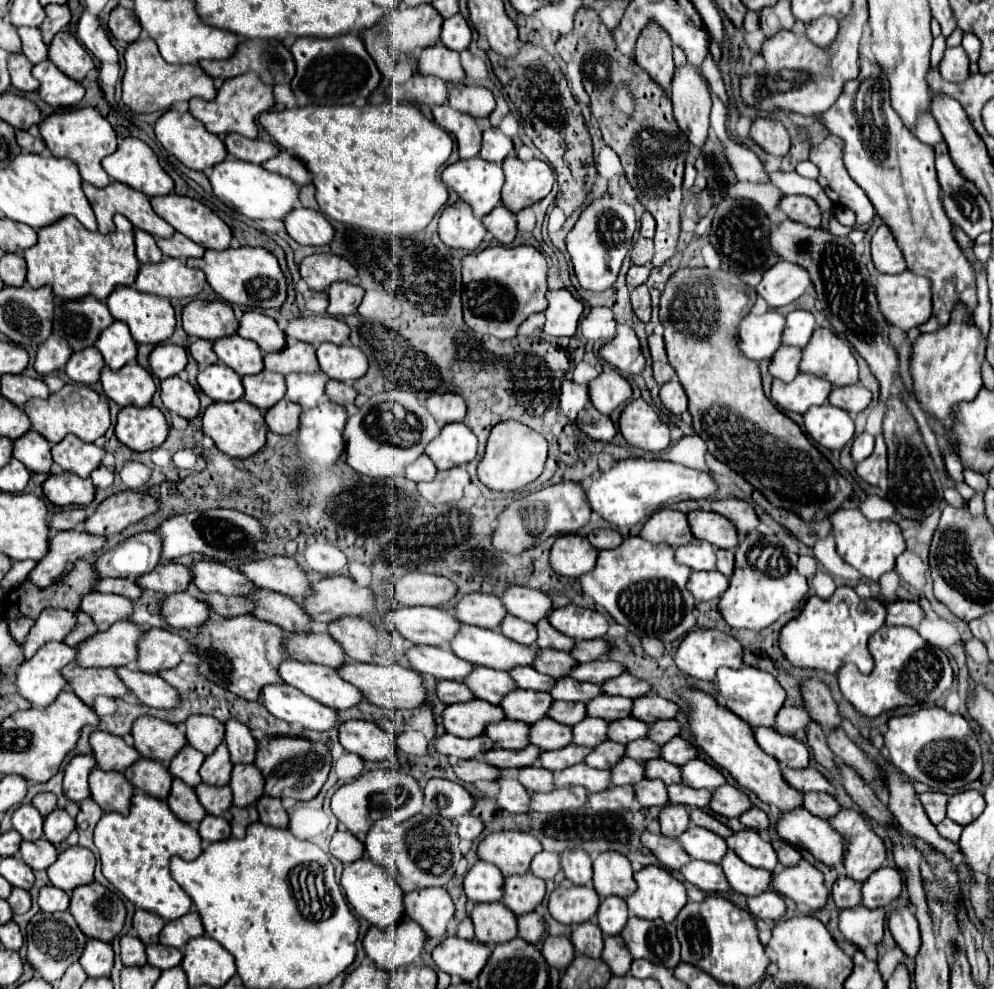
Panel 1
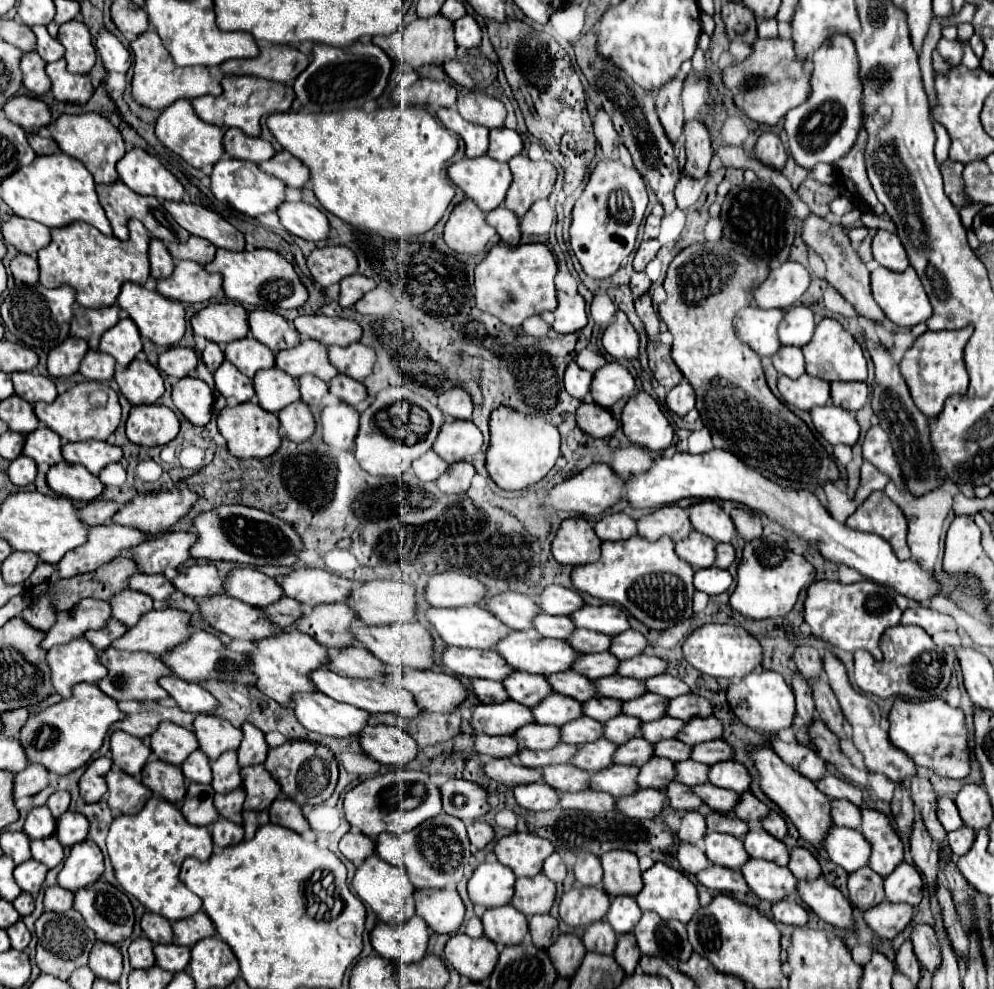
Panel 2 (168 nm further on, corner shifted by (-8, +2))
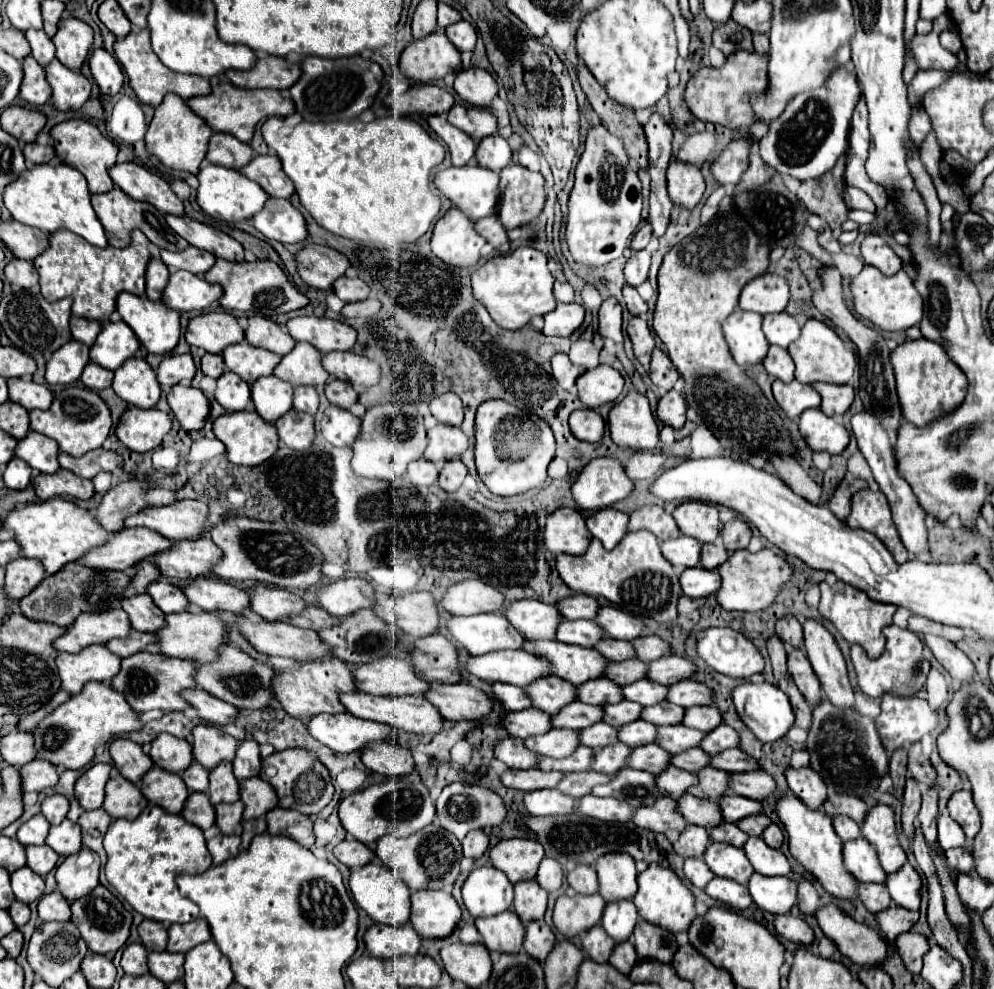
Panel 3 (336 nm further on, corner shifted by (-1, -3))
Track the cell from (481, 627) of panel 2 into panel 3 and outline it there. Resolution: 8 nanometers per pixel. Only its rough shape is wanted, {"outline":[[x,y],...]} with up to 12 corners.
{"outline":[[503,610],[453,616],[447,628],[473,656],[519,650]]}

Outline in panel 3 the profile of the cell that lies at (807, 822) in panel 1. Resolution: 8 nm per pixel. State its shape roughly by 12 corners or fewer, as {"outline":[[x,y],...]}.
{"outline":[[861,836],[845,842],[843,860],[859,882],[887,880],[877,850]]}

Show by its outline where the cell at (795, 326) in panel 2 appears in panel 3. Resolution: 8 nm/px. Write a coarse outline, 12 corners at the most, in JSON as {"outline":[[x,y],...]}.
{"outline":[[791,314],[763,316],[769,344],[787,348],[801,326]]}

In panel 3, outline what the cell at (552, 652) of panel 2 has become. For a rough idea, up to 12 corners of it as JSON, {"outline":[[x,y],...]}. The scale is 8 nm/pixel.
{"outline":[[557,640],[525,642],[551,674],[585,684],[605,676],[607,658]]}

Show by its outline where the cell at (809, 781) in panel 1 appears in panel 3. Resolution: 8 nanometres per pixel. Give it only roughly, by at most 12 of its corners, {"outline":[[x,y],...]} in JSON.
{"outline":[[829,794],[823,810],[839,814],[861,826],[869,806],[857,796]]}

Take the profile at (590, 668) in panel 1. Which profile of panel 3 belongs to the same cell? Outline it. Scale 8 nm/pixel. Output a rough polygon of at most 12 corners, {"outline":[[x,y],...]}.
{"outline":[[683,656],[649,664],[649,678],[665,686],[693,678],[697,666]]}

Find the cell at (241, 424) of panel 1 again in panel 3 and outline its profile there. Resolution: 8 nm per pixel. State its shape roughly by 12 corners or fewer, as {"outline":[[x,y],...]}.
{"outline":[[257,412],[213,422],[229,462],[263,464],[277,452],[277,430]]}

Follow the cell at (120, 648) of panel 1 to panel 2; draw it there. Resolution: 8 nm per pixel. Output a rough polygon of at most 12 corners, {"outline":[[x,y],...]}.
{"outline":[[152,609],[112,647],[164,655],[188,639],[190,615]]}

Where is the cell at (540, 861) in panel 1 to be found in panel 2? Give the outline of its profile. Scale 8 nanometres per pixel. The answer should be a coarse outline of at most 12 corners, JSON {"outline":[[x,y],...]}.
{"outline":[[558,853],[544,861],[542,873],[550,881],[560,883],[566,867]]}

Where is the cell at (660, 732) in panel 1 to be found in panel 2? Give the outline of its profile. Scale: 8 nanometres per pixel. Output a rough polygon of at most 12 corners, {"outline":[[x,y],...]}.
{"outline":[[694,717],[676,739],[686,745],[722,737],[716,717]]}

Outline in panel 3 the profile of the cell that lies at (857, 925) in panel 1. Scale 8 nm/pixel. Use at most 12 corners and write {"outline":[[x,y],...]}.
{"outline":[[895,904],[877,914],[887,940],[909,932],[919,912]]}

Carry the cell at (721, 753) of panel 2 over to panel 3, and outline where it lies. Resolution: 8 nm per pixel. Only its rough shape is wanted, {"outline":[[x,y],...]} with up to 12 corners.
{"outline":[[739,748],[711,758],[713,768],[725,772],[751,772],[759,764]]}

